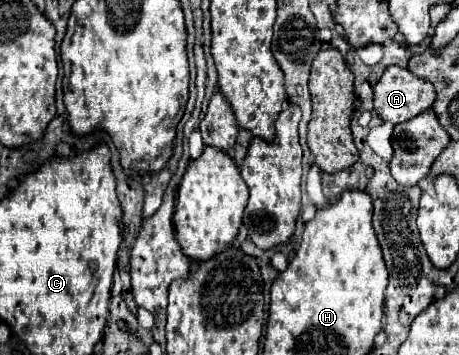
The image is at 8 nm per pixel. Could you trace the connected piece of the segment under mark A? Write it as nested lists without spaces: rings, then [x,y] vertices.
[[[388,66],[374,86],[374,108],[384,122],[392,124],[412,120],[434,100],[434,86],[400,66]]]

